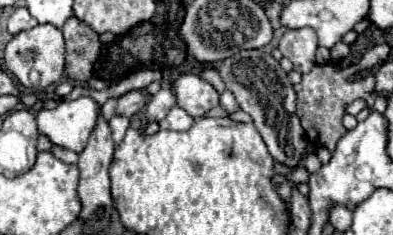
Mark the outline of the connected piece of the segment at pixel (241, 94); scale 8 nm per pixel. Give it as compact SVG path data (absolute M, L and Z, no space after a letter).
M248 49L224 59L218 71L226 83L226 89L234 93L240 109L252 117L270 155L276 161L294 167L300 161L308 139L304 137L304 129L296 117L296 93L280 63L262 49Z

